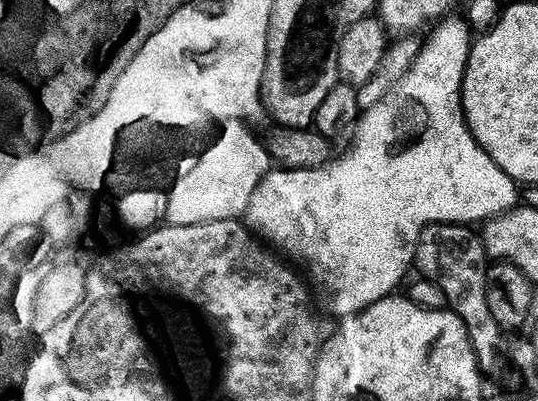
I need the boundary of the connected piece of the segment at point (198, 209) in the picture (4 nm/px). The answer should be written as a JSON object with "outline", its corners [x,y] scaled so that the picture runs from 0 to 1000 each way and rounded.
{"outline":[[[420,302],[411,309],[409,324],[396,339],[394,354],[366,394],[361,416],[348,436],[331,436],[322,484],[338,494],[338,509],[329,509],[327,539],[335,556],[385,556],[390,546],[433,546],[448,539],[472,489],[472,474],[487,459],[487,444],[504,424],[506,399],[500,374],[465,329],[467,319],[450,302]]]}

